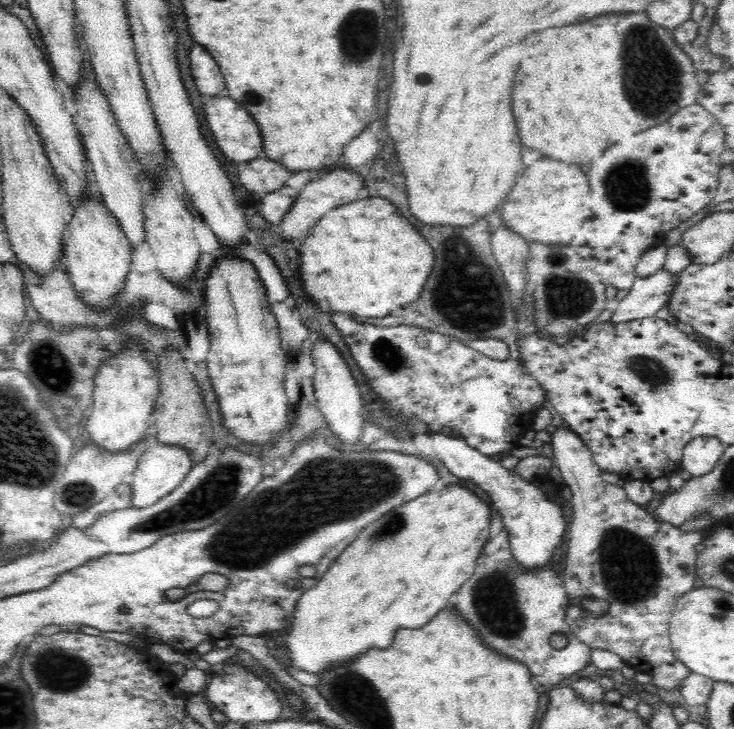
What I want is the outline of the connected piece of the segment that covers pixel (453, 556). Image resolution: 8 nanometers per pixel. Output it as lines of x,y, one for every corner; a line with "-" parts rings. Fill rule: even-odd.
451,484
447,485
444,490
432,490
424,494
424,496
420,496
420,498
412,500
412,502
406,502
404,506
398,506
392,512
388,512
384,518
364,526
360,534
358,534
358,538
351,542
350,546
347,546
344,552
338,556
338,560
328,570
328,574
324,574
324,578
312,590
306,590
306,594
300,596
294,612
292,612
291,618
294,618
294,621
285,639
286,644
284,644
286,645
286,652
289,653
290,666
308,672
322,672
322,670
328,670
334,664
340,664
340,662
350,660
350,658
356,658
356,654
362,654
362,652
366,652
372,646
374,648
388,648
392,644
392,638
394,638
397,630
424,626
435,617
435,614
448,607
448,598
474,574
472,570
476,570
478,556
482,554
482,548
488,542
488,538
490,538
490,520
492,520
492,506
490,504
482,501
482,498
477,496
472,490
461,485
-
402,582
408,584
404,590
402,590

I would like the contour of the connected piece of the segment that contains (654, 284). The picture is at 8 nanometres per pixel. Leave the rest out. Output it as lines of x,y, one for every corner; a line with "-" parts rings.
664,268
647,277
637,276
628,294
613,303
610,321
619,323
654,317
660,308
667,305
678,278
679,273

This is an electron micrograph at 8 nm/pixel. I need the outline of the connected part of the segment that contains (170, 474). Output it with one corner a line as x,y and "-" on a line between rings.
158,443
155,448
144,451
144,454
139,458
136,471
133,473
131,485
133,494
130,500
132,507
144,508
159,501
165,494
180,486
180,483
184,481
192,468
190,451
180,445

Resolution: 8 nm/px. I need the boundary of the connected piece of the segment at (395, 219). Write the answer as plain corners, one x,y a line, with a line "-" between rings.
366,198
330,210
324,218
320,218
320,222
312,228
312,234
304,240
300,258
304,290
308,296
312,296
312,300
328,300
330,308
336,312
350,312
366,318
382,318
394,308
418,300
434,266
432,246
386,198

